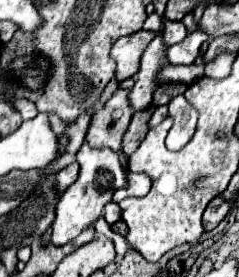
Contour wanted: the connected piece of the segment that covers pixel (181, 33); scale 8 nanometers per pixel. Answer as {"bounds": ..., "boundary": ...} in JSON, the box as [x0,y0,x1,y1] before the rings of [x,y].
{"bounds":[162,21,186,47],"boundary":[[[164,21],[162,25],[162,37],[164,37],[164,45],[170,47],[174,43],[180,43],[186,37],[186,27],[180,21]]]}

